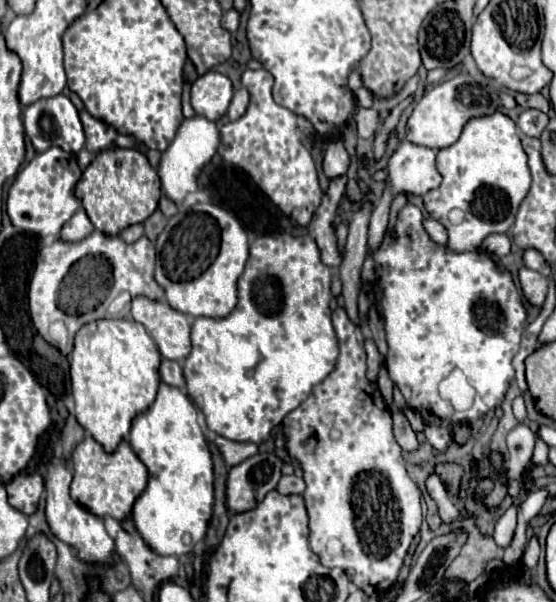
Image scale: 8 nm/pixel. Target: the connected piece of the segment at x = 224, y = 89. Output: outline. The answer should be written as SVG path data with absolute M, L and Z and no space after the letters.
M207 72L199 76L191 86L191 106L199 116L207 120L219 120L233 98L231 80L221 72Z

